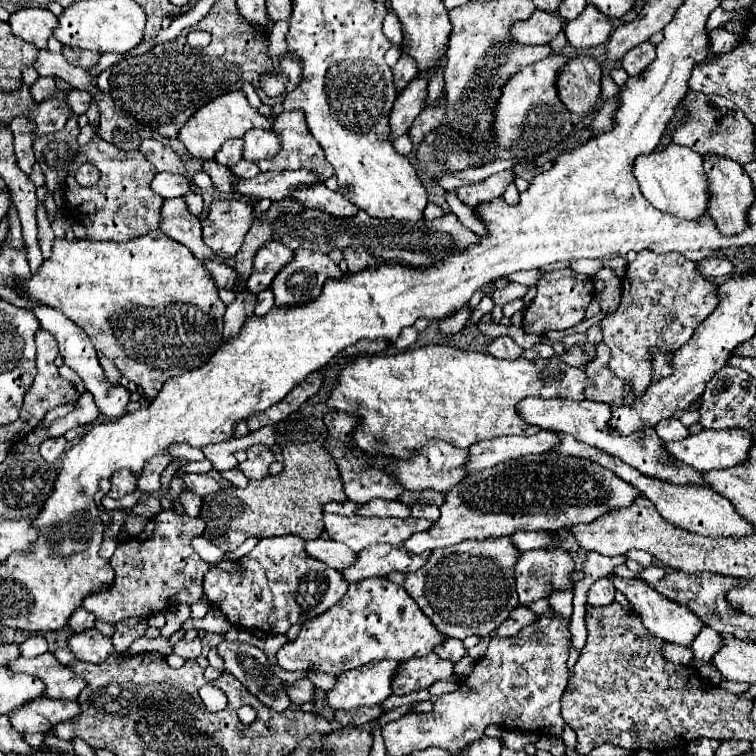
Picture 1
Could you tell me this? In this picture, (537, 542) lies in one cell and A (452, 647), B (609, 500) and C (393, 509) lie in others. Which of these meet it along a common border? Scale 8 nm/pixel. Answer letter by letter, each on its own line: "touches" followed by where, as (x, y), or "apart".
A: apart
B: touches (529, 530)
C: apart

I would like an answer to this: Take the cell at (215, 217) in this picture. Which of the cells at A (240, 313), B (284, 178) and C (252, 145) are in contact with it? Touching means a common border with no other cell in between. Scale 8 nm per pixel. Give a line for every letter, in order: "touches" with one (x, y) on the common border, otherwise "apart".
A: apart
B: touches (239, 198)
C: apart

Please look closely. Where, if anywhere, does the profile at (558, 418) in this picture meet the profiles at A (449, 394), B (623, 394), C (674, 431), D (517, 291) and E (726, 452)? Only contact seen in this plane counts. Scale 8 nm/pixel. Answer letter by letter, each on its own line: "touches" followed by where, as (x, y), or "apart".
A: touches (541, 398)
B: touches (598, 402)
C: touches (658, 436)
D: apart
E: touches (679, 460)

